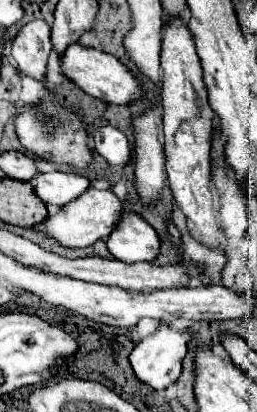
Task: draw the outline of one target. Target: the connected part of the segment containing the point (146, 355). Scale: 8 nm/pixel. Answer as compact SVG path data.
M159 325L155 333L151 333L149 337L137 343L137 347L129 357L135 375L153 389L167 389L167 385L177 381L181 375L181 363L191 339L193 339L191 331L177 331L177 329L171 329L169 325Z

